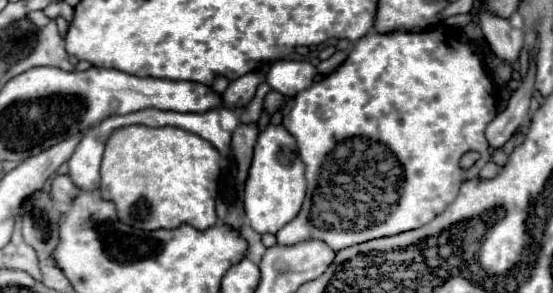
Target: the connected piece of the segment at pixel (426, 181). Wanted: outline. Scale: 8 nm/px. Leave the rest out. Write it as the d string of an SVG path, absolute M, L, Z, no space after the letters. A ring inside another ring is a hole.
M437 26L437 28L427 30L427 32L389 32L389 34L369 32L367 36L359 38L355 42L347 60L333 74L315 82L311 88L299 92L295 96L295 106L283 118L285 128L297 140L299 156L305 164L307 196L305 196L305 202L301 206L301 212L277 232L277 244L291 246L291 244L315 238L315 240L327 242L333 250L341 250L341 248L361 244L361 242L367 242L367 240L393 236L393 234L401 234L401 232L425 226L427 222L431 222L439 212L443 212L455 200L461 182L467 180L467 178L475 178L479 174L479 170L491 160L489 144L485 140L485 128L495 118L495 114L497 114L497 110L495 110L495 84L491 82L489 74L485 72L481 56L475 52L475 48L471 44L465 44L447 26ZM469 150L477 150L481 154L481 158L469 170L461 170L459 168L459 158Z

